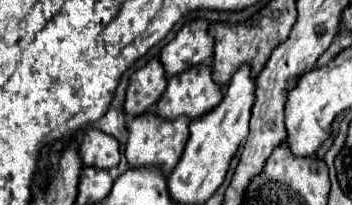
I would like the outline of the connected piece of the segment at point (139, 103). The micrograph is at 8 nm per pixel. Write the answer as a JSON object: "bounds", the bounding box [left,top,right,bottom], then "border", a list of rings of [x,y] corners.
{"bounds":[125,56,167,116],"border":[[[153,56],[143,68],[131,74],[125,112],[131,116],[137,116],[151,110],[163,96],[165,88],[167,88],[167,76],[165,76],[163,64],[159,62],[157,56]]]}

